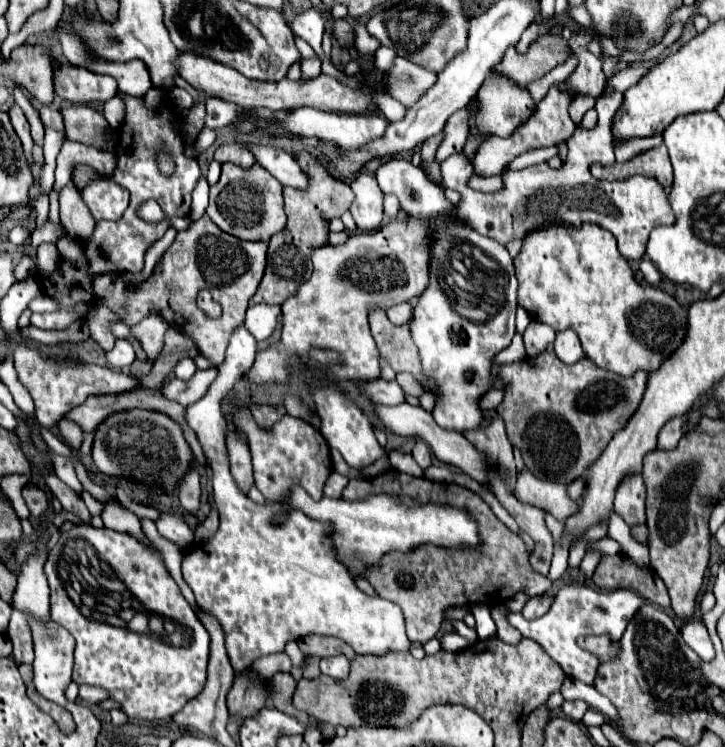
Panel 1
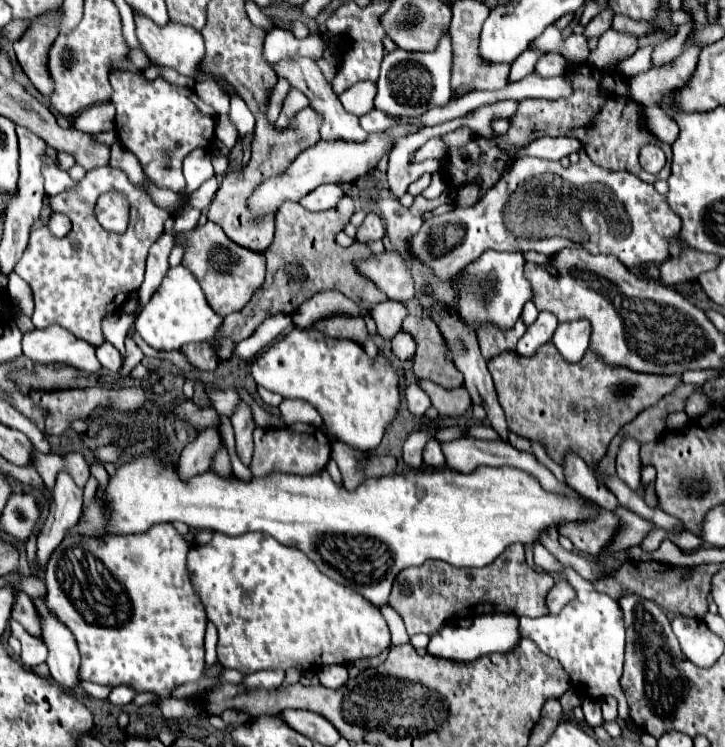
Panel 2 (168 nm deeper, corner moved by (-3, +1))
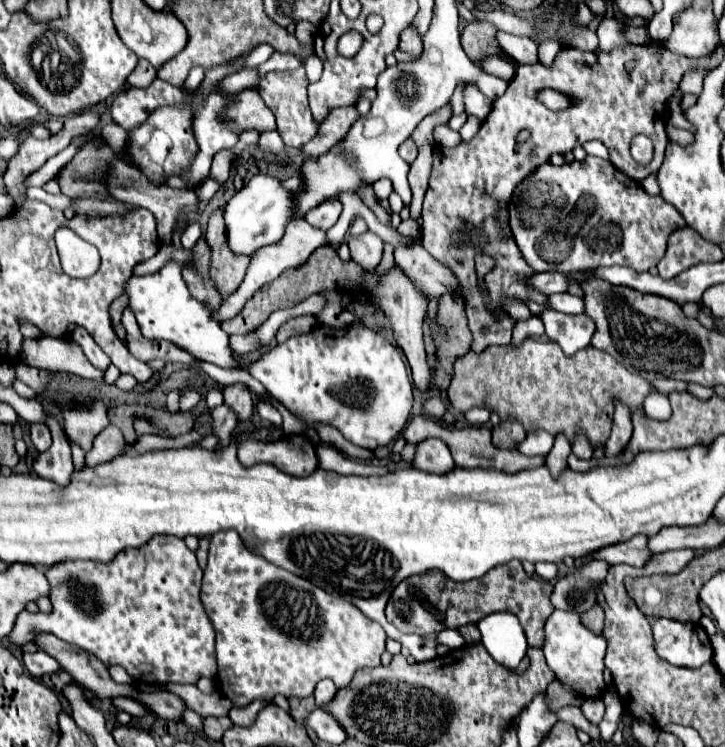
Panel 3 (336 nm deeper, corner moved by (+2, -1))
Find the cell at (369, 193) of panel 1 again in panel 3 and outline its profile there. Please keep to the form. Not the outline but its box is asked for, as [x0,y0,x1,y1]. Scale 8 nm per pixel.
[347,231,383,271]

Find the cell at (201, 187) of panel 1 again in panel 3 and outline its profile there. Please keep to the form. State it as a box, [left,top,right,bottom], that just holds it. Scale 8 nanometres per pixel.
[181,221,201,249]

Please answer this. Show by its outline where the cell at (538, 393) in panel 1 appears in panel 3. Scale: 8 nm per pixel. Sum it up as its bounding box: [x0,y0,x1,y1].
[447,339,653,447]

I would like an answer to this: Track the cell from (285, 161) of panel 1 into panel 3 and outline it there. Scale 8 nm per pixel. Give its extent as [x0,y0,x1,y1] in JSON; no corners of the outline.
[305,199,343,231]

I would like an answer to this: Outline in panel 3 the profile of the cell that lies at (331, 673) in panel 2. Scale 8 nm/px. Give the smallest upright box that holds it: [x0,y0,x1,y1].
[313,679,337,707]

